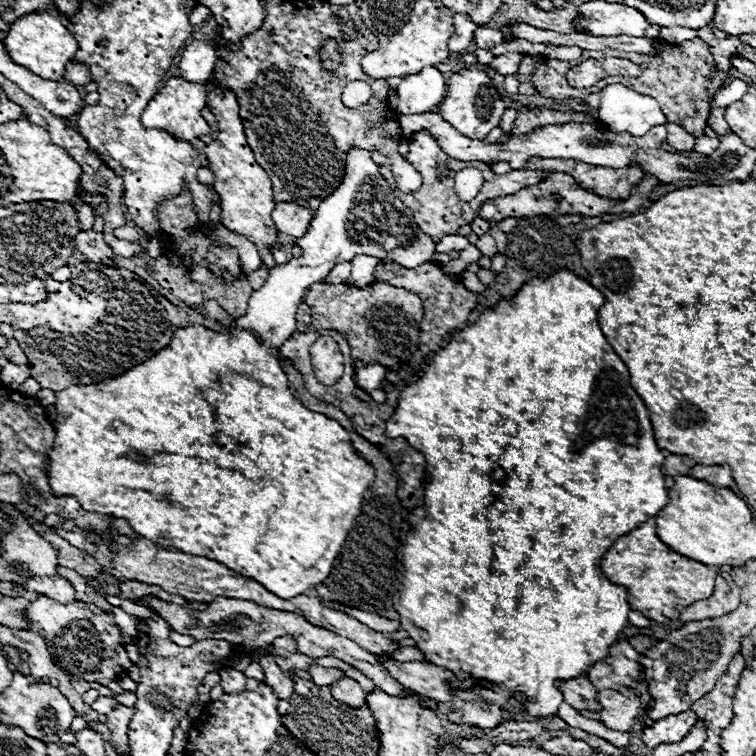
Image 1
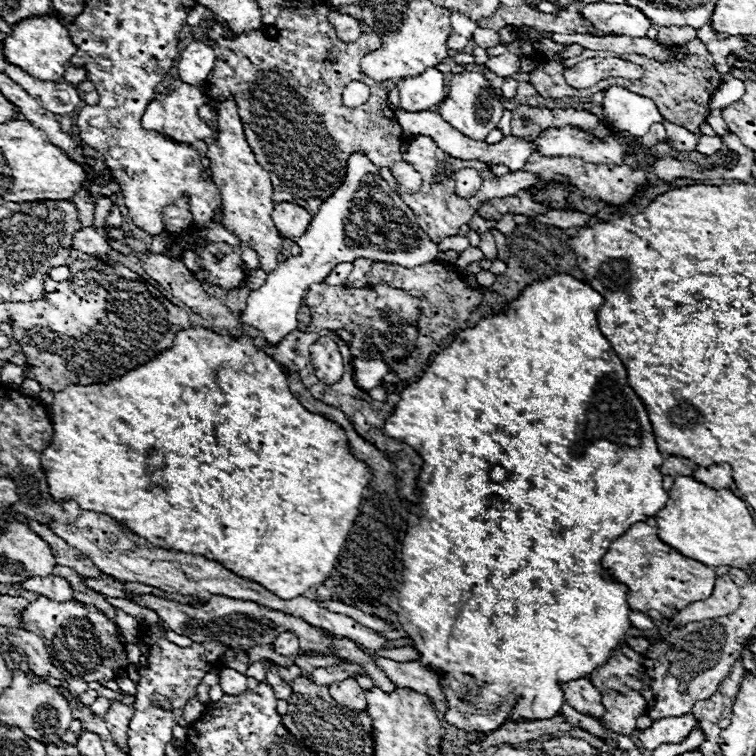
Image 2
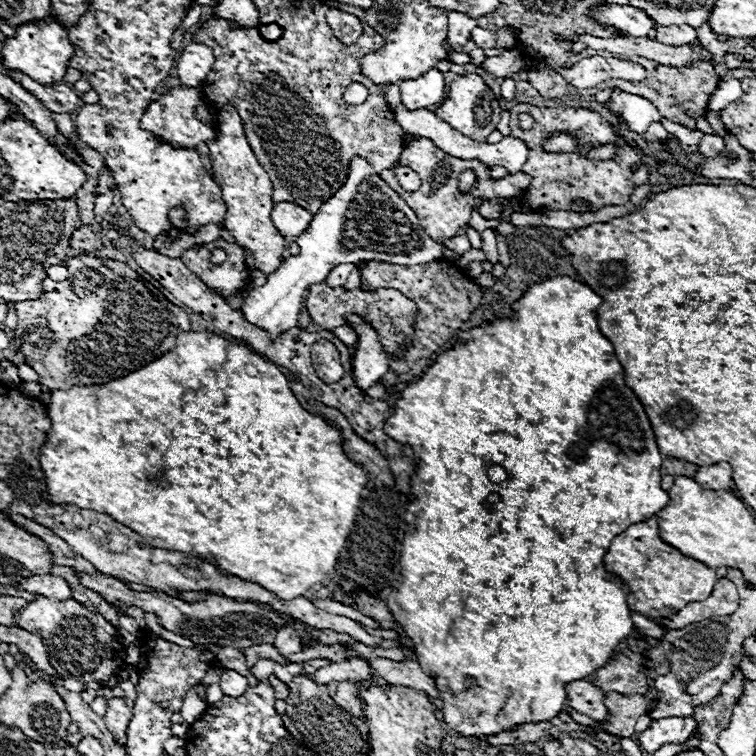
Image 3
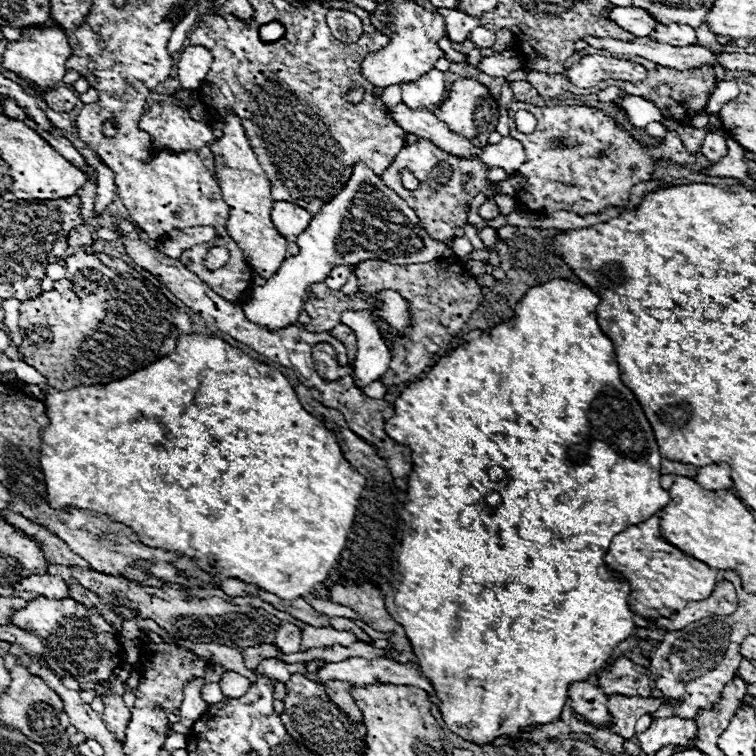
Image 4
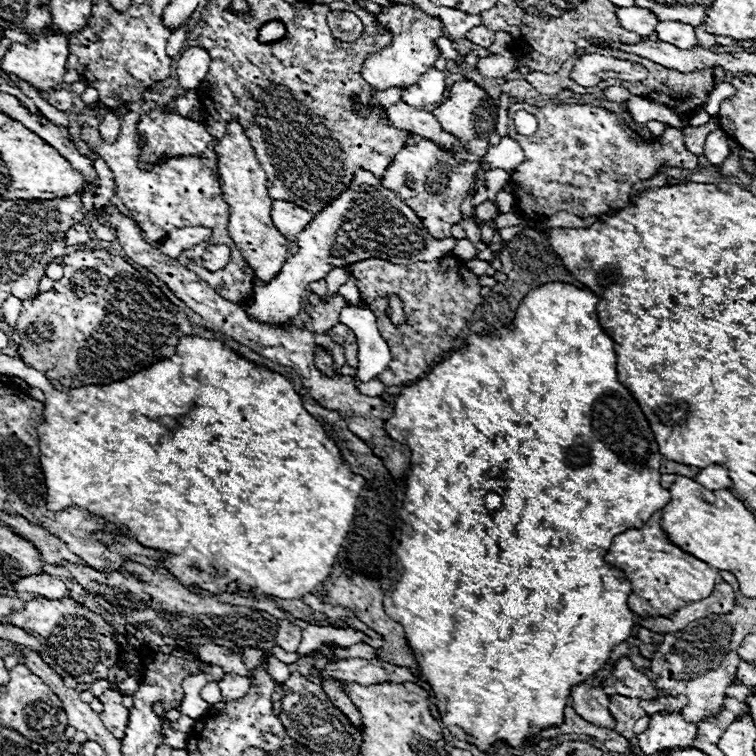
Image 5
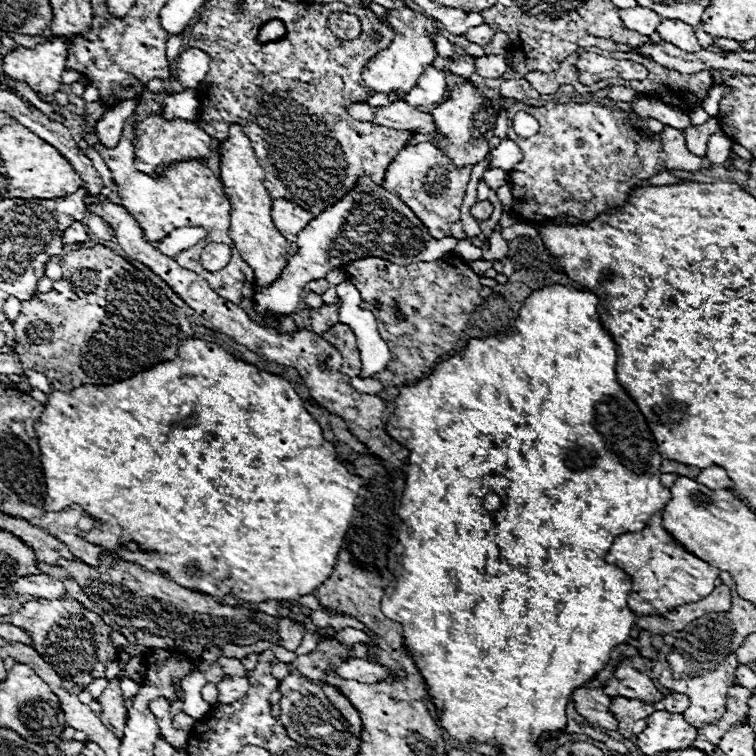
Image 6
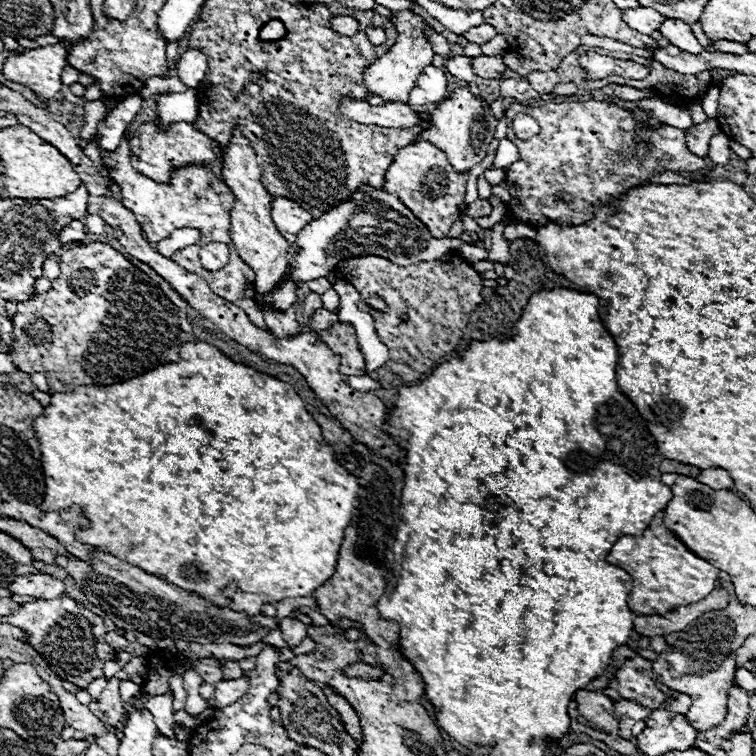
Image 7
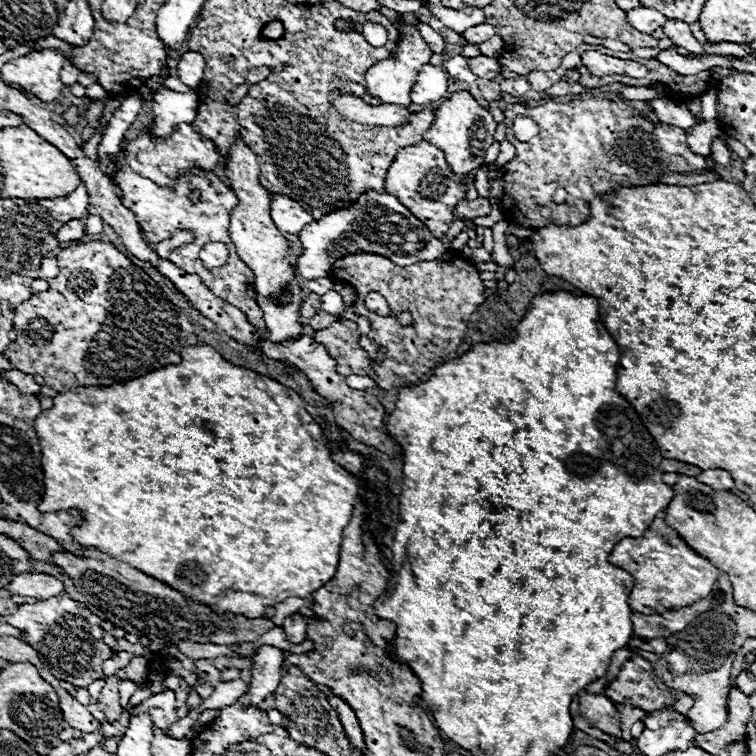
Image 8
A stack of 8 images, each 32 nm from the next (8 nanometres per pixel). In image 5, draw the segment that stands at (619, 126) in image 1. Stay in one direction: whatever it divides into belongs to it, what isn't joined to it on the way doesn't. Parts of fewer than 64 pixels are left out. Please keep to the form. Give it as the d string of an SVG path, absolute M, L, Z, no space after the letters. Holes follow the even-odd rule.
M632 96L626 104L628 104L632 118L640 124L644 124L648 120L658 120L658 122L664 122L664 124L674 126L674 128L686 128L688 126L688 118L684 118L684 116L676 114L672 108L660 106L658 102L652 102L648 98Z

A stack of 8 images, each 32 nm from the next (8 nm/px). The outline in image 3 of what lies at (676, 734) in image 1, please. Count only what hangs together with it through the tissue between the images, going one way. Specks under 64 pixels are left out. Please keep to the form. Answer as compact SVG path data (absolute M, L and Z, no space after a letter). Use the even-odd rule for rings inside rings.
M660 718L652 720L650 728L636 734L640 748L644 752L654 754L664 744L682 744L696 732L696 720L694 718Z

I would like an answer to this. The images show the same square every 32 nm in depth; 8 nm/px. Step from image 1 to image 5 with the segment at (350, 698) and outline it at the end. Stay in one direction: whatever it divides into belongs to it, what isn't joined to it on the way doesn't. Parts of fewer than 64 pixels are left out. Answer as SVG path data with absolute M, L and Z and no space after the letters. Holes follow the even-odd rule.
M324 680L322 682L322 688L324 688L324 692L326 692L326 696L330 698L330 702L350 720L350 724L356 728L356 730L360 730L362 728L362 720L360 720L360 712L358 712L358 708L352 704L352 700L344 694L344 690L342 690L342 684L336 684L336 682L328 682L328 680Z

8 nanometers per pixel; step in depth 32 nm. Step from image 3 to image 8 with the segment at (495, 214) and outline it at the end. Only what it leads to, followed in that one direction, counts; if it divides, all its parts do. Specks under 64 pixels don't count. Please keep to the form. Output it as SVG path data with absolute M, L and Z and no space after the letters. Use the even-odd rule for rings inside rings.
M476 198L476 200L460 200L456 204L456 220L472 220L478 216L490 214L490 204L488 198Z

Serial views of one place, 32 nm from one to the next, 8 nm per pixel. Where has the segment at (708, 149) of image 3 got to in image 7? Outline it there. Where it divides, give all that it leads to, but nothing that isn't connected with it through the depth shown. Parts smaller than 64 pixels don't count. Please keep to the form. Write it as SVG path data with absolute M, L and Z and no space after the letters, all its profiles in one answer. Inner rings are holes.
M716 134L712 140L710 140L710 150L708 150L708 158L714 162L714 164L726 164L730 160L730 148L728 148L728 136L726 134Z

